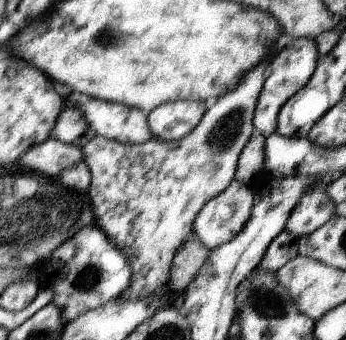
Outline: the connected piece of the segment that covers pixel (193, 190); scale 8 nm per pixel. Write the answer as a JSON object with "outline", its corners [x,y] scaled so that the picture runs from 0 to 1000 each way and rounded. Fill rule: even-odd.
{"outline":[[[746,191],[671,268],[607,303],[578,362],[526,409],[486,418],[439,403],[422,421],[355,424],[277,397],[237,432],[263,509],[251,571],[277,662],[376,771],[382,821],[376,838],[353,853],[347,882],[462,871],[468,853],[488,847],[491,782],[523,721],[561,691],[558,662],[572,624],[679,529],[691,456],[737,385],[731,338],[766,241],[763,203],[769,191]]]}

